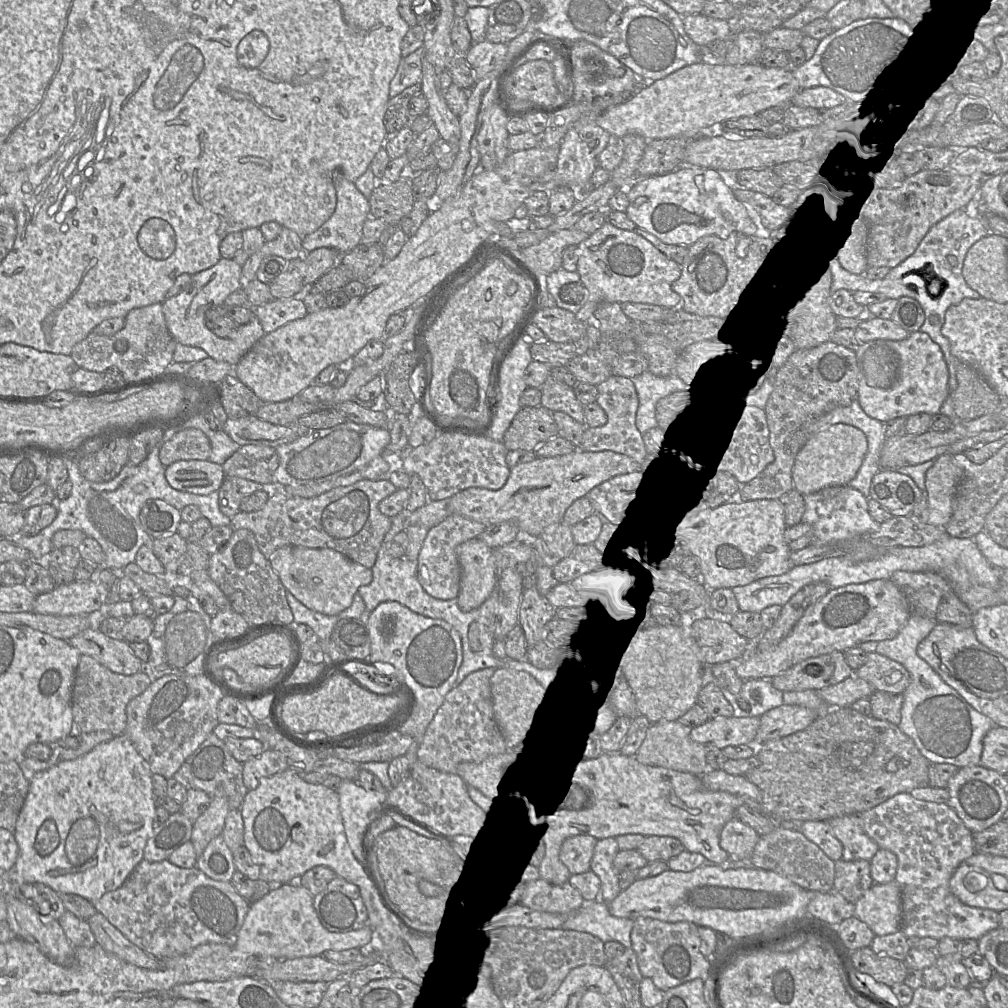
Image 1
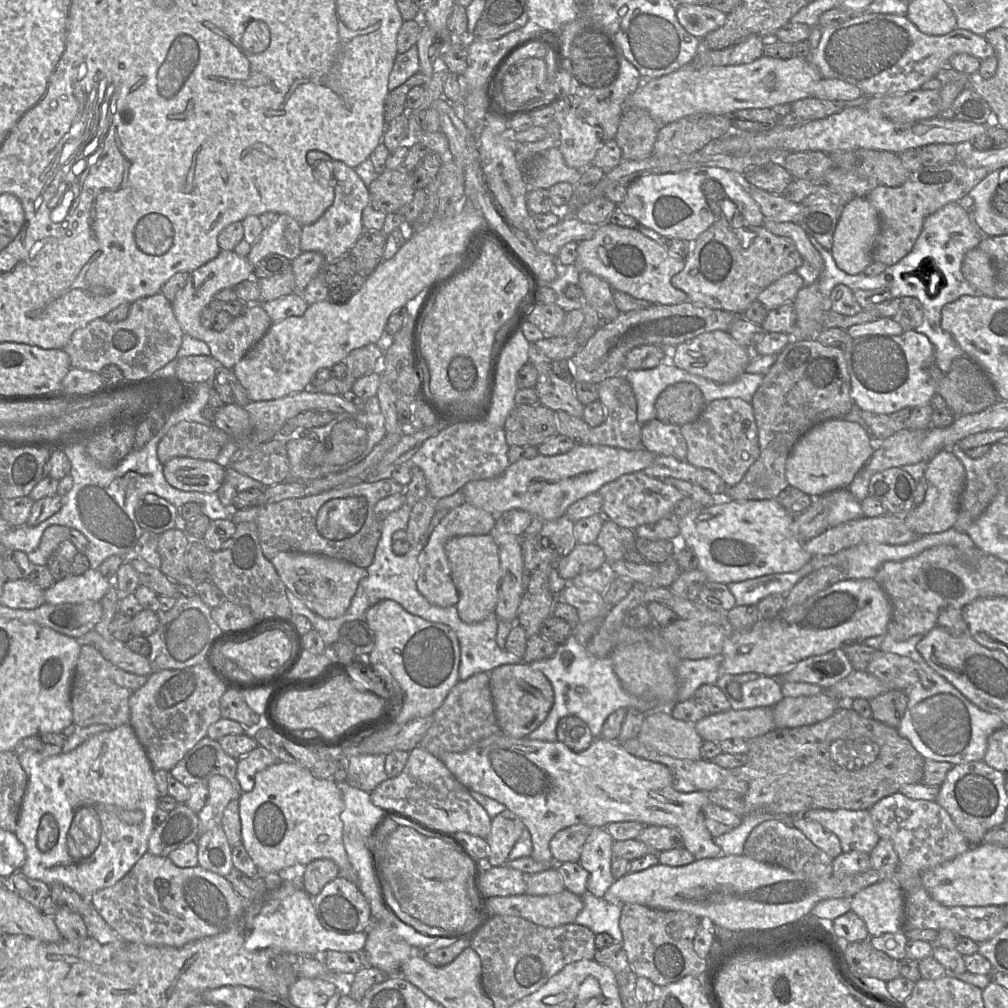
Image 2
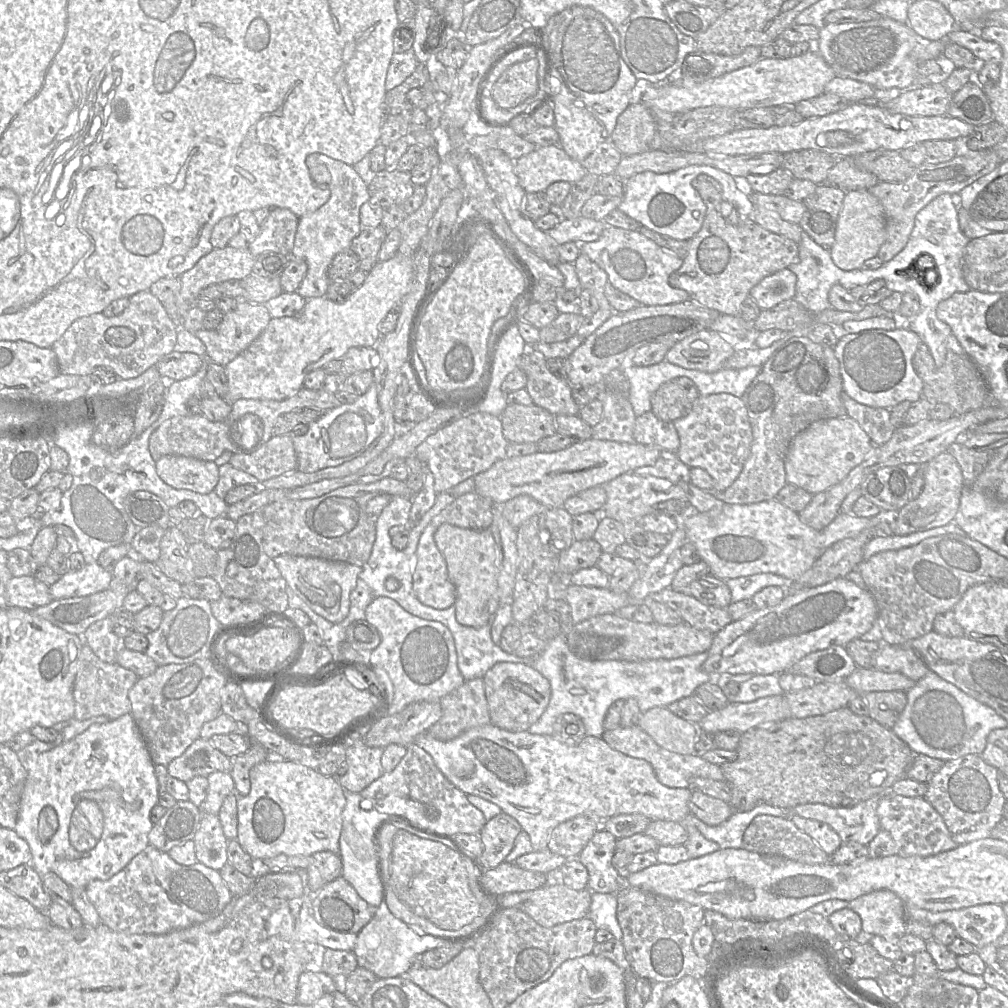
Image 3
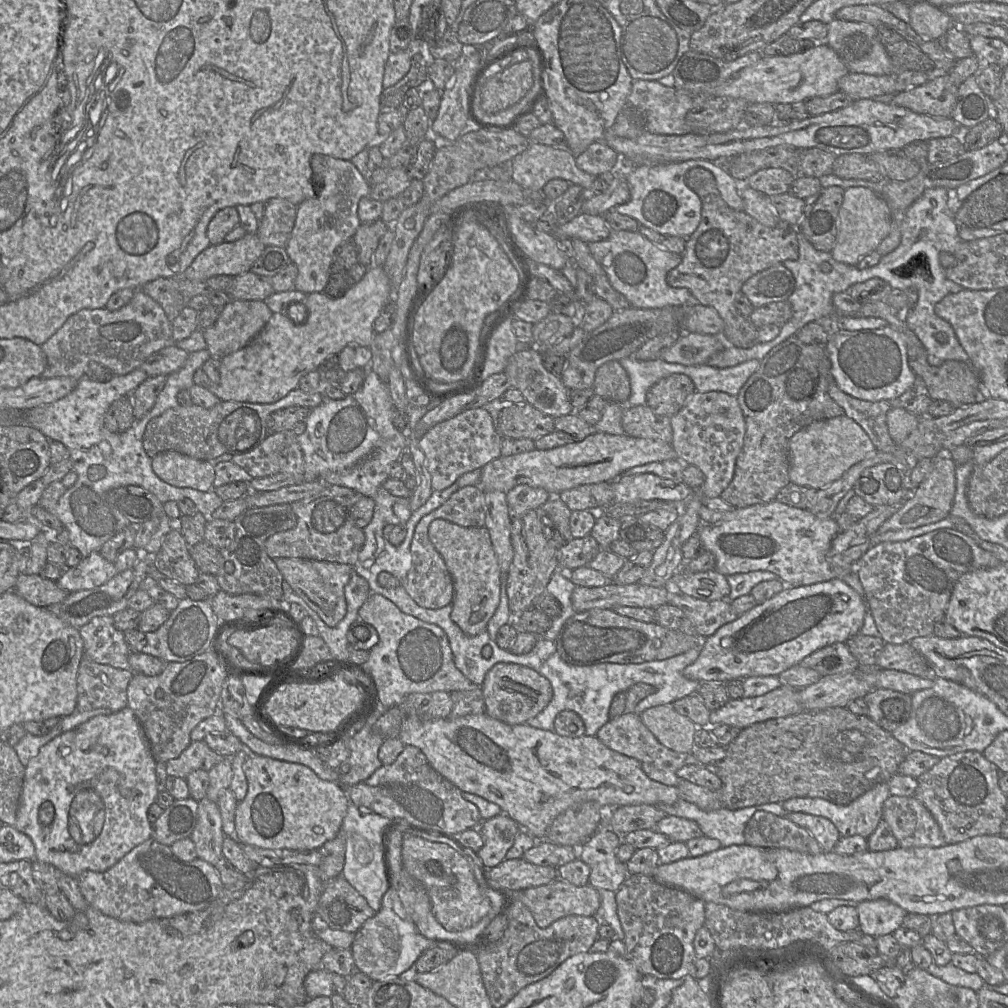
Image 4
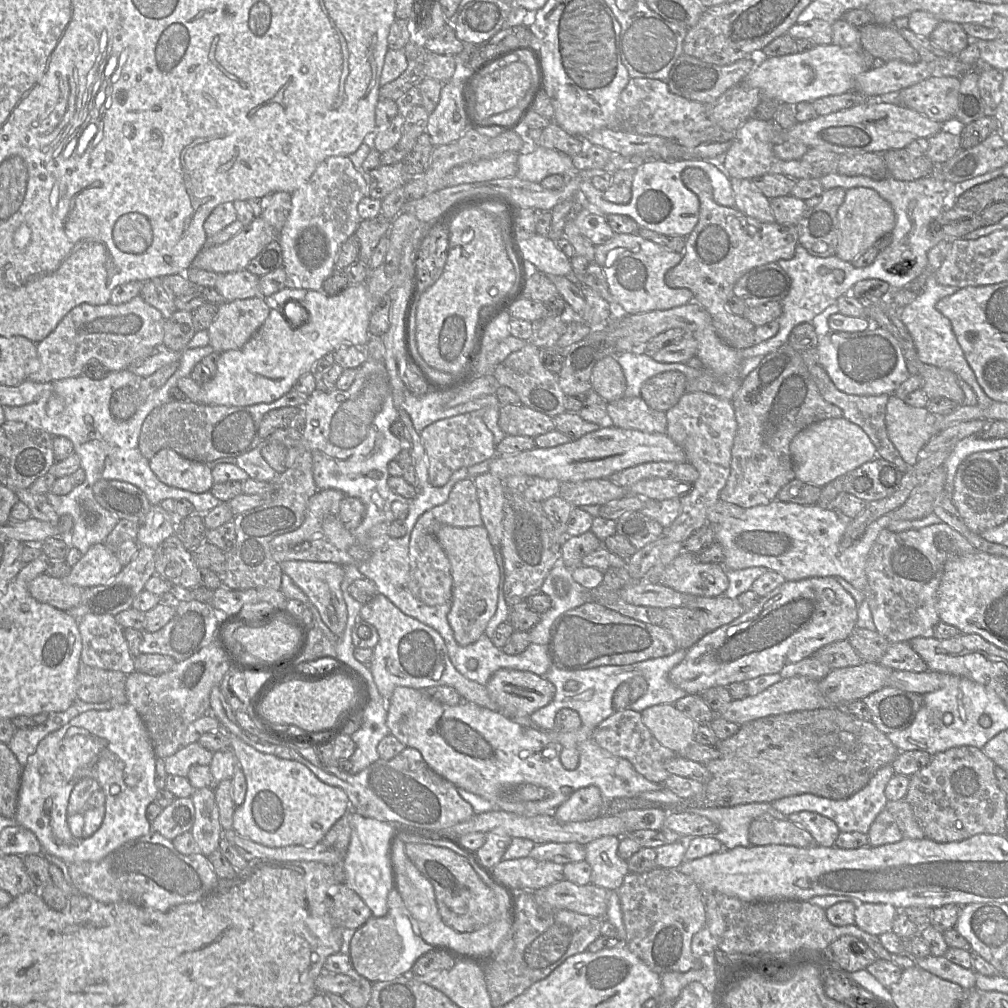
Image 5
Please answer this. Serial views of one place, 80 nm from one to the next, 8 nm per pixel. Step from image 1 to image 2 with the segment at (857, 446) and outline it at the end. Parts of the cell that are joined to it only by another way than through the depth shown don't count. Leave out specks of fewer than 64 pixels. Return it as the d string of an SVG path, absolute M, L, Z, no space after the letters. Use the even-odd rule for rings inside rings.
M842 418L828 419L816 424L795 443L786 460L785 476L789 486L814 499L847 488L872 453L872 438L860 424Z

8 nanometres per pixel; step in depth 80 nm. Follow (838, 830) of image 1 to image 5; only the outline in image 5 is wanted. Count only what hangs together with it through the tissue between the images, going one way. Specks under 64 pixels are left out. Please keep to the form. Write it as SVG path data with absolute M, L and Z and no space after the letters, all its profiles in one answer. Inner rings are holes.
M891 765L880 768L863 789L846 799L834 800L810 793L803 793L779 798L772 801L771 804L787 817L792 813L800 811L816 812L834 821L842 832L861 832L867 834L875 818L886 807L888 800L885 796L885 788L894 774L895 772Z

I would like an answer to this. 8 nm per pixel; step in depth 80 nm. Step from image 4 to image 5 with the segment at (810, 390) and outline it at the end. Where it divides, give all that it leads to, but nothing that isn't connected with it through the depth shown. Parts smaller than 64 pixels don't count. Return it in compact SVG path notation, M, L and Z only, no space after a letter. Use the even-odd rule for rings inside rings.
M788 343L762 358L761 363L742 381L732 403L737 430L731 450L730 475L720 492L719 499L744 509L772 502L777 499L780 489L795 479L790 443L800 431L821 420L843 416L839 407L827 402L821 396L801 352Z

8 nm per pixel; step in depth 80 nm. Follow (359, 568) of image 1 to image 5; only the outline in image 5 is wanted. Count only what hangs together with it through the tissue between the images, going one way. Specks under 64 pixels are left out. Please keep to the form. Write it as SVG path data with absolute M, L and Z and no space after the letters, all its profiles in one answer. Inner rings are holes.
M287 560L280 563L282 571L308 596L318 609L322 620L336 635L342 636L346 627L348 612L343 598L341 583L344 578L342 565L331 562Z

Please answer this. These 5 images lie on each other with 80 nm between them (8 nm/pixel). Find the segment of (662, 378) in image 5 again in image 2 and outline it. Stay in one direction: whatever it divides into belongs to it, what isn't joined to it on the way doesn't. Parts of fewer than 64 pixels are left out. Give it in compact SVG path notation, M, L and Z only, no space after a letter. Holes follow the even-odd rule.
M677 382L667 386L657 397L656 418L665 424L682 426L697 420L706 404L695 384Z

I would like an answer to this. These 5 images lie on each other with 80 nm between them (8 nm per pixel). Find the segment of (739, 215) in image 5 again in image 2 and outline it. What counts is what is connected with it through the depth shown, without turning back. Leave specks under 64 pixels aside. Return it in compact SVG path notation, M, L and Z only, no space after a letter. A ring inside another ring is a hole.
M708 179L703 182L701 189L714 215L714 222L692 242L690 253L684 260L684 268L672 277L671 284L685 292L688 300L694 304L743 315L765 288L782 276L795 272L803 264L803 258L791 240L772 234L764 226L747 226L748 230L754 232L755 240L749 248L742 248L740 232L734 232L734 228L722 212L721 203L726 198L726 194L721 183Z

